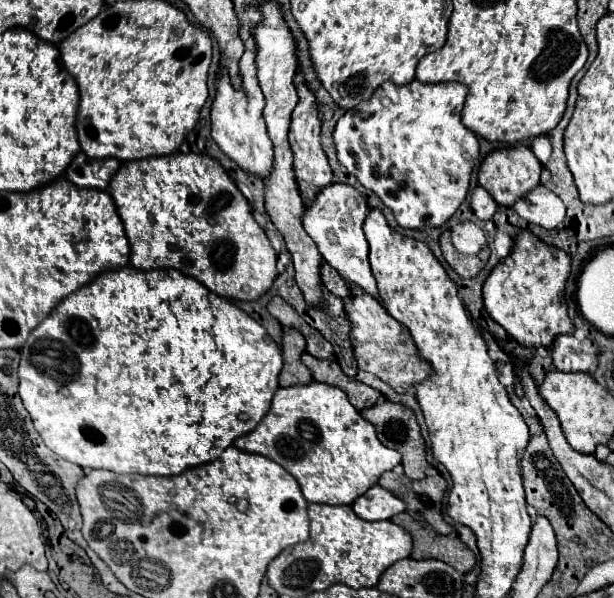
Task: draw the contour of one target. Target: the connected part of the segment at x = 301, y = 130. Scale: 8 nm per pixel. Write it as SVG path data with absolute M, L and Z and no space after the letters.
M295 74L295 86L297 86L297 94L299 94L299 104L293 110L293 118L291 118L291 130L289 130L289 142L295 154L295 178L303 196L303 202L307 202L307 206L315 200L315 194L319 194L319 190L323 190L327 184L333 184L333 170L329 166L327 154L321 148L321 122L317 118L317 104L315 104L315 96L311 94L311 90L303 84L301 74Z

